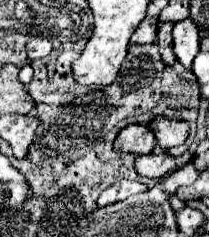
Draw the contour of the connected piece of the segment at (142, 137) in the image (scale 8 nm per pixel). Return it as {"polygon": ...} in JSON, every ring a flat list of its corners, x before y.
{"polygon":[[128,125,114,139,114,149,118,153,150,155,154,145,156,139,152,139,152,131,148,131,148,125]]}

